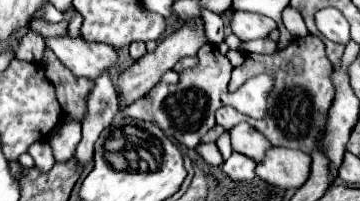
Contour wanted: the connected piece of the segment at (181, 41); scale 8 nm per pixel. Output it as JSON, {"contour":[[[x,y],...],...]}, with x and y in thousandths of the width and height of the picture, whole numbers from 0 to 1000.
{"contour":[[[553,80],[553,90],[542,90],[536,100],[536,119],[508,119],[508,139],[497,139],[497,149],[486,149],[481,169],[469,169],[464,189],[453,189],[447,209],[442,209],[442,229],[431,239],[431,259],[408,259],[392,299],[381,299],[364,338],[353,338],[342,368],[336,368],[336,388],[331,388],[331,488],[336,488],[336,517],[347,517],[347,527],[358,527],[358,517],[369,517],[375,498],[386,498],[386,488],[397,488],[397,468],[408,468],[414,448],[419,448],[419,428],[431,428],[436,408],[442,408],[442,388],[464,358],[464,348],[475,348],[503,289],[514,289],[514,279],[542,279],[547,269],[547,249],[558,239],[558,229],[569,229],[575,219],[575,179],[569,179],[569,139],[564,139],[564,90]]]}

